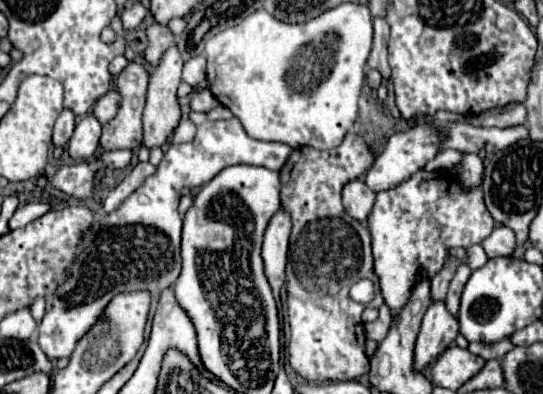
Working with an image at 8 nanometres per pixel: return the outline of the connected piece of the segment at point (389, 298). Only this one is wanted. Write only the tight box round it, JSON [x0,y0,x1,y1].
[367,168,495,316]

